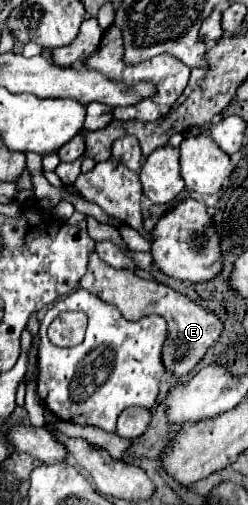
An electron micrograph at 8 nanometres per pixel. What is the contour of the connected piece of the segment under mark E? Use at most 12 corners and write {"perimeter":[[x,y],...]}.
{"perimeter":[[90,254],[80,288],[126,320],[162,316],[164,368],[192,372],[224,324],[164,284]]}

